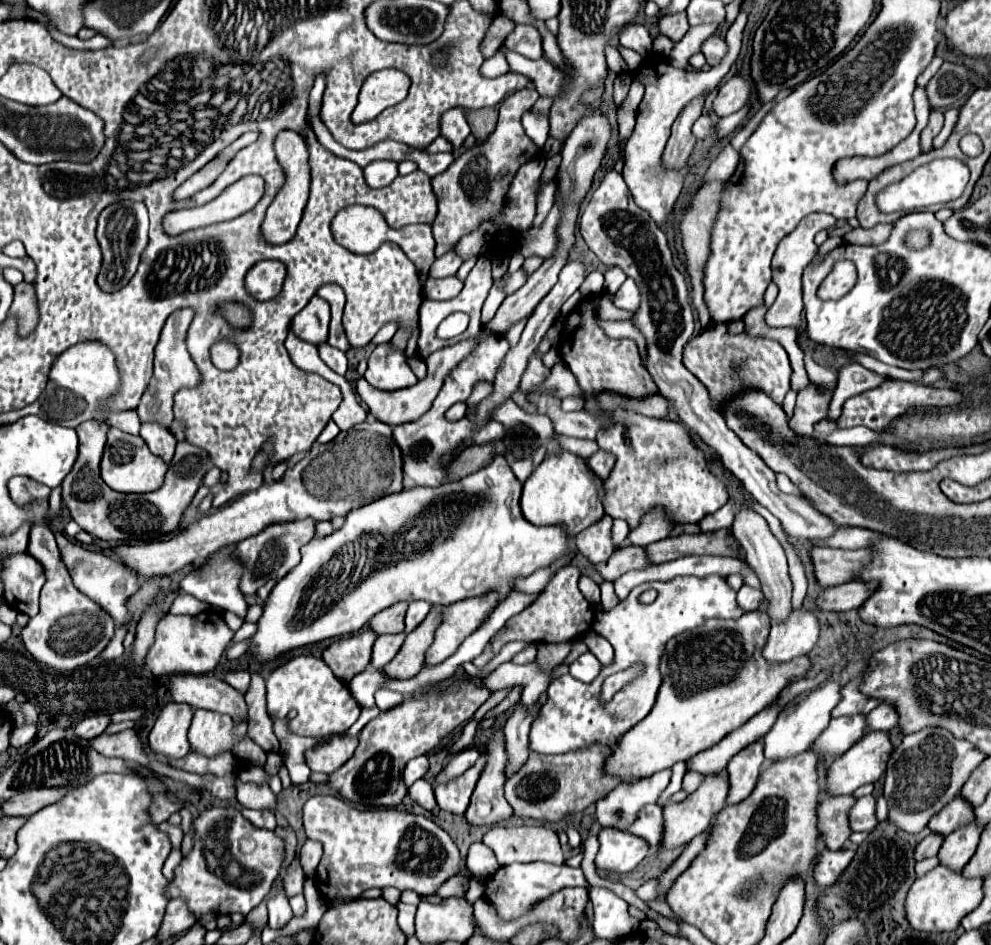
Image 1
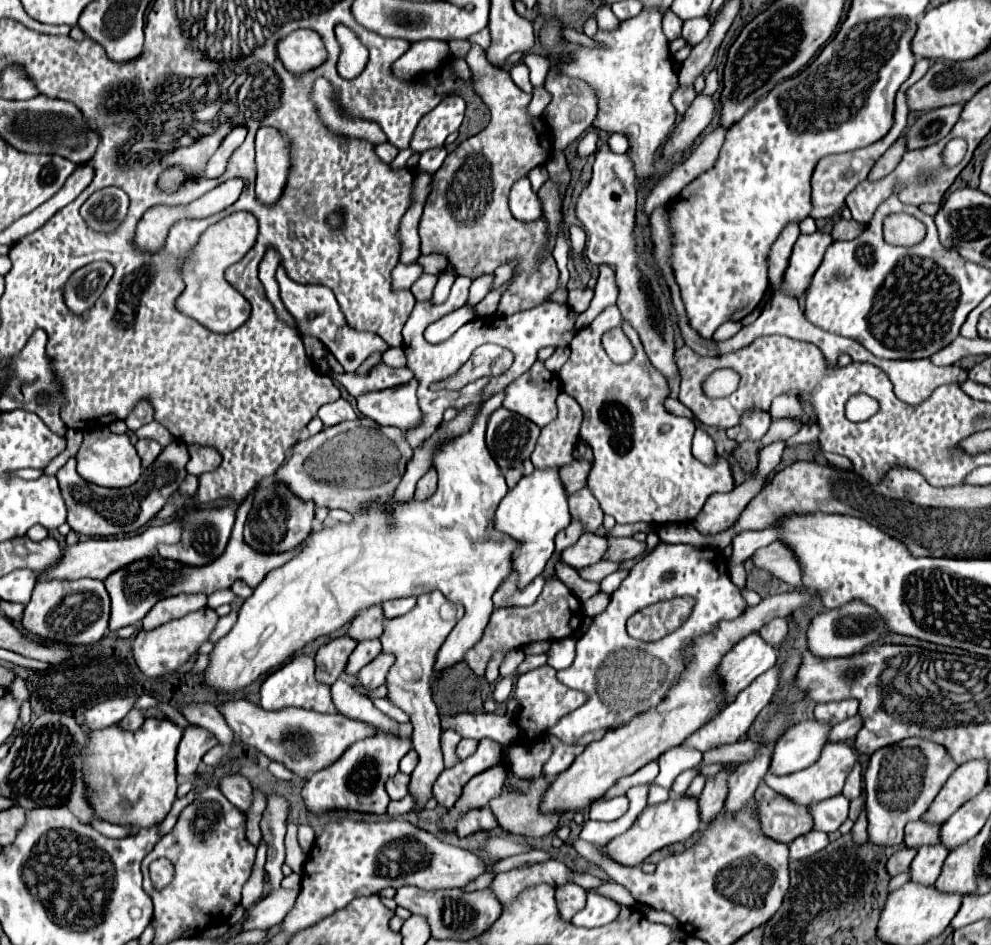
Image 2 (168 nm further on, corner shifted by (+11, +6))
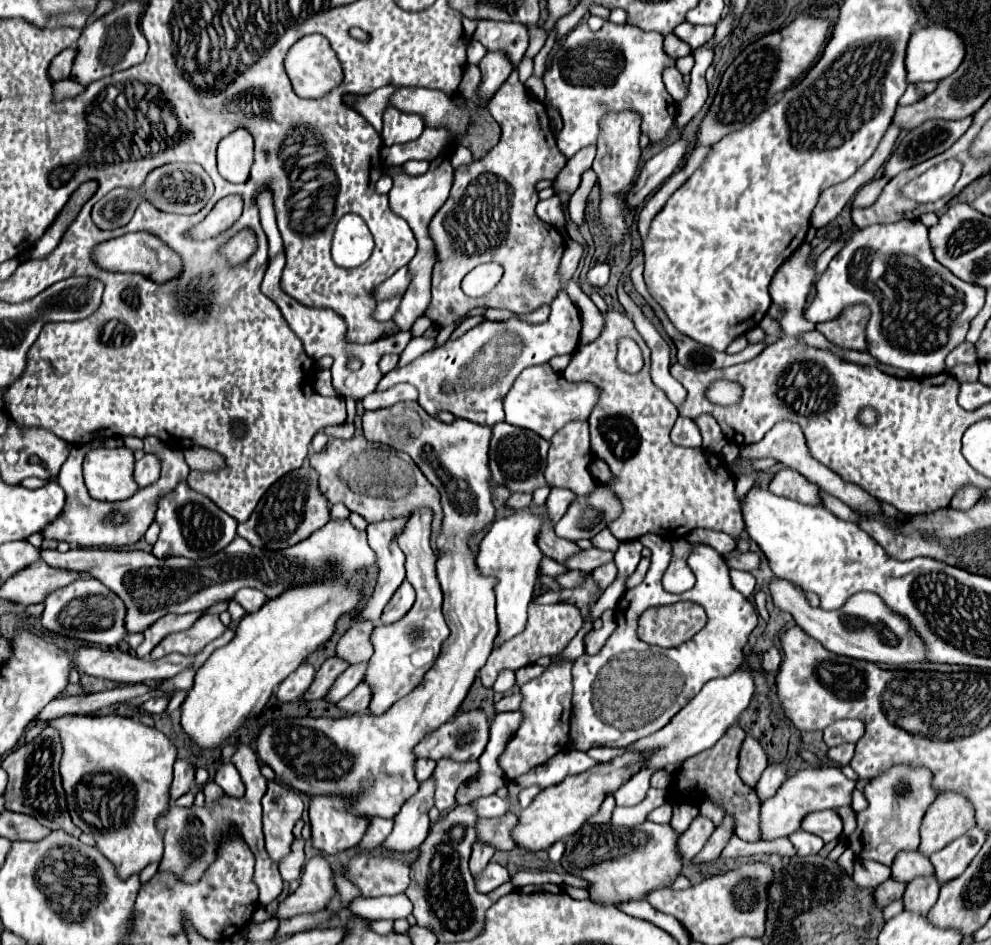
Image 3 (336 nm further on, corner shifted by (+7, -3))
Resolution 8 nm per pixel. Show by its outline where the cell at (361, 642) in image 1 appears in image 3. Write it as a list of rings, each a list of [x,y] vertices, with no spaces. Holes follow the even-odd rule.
[[[340,657],[326,659],[322,663],[322,667],[318,669],[316,679],[314,679],[312,687],[308,689],[308,695],[304,695],[304,699],[322,699],[330,691],[332,683],[338,679],[338,675],[342,671],[346,671],[346,667],[348,667],[348,663],[344,659],[340,659]]]

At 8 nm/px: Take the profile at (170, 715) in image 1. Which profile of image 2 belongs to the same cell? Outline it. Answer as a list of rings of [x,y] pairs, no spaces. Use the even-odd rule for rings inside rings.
[[[146,718],[138,732],[126,732],[118,724],[106,726],[104,730],[88,730],[80,720],[80,726],[86,732],[86,746],[84,746],[84,782],[88,786],[86,798],[92,806],[94,814],[100,820],[110,824],[130,826],[130,836],[136,834],[140,828],[152,828],[160,824],[174,800],[176,800],[176,748],[182,738],[182,728],[166,718]]]

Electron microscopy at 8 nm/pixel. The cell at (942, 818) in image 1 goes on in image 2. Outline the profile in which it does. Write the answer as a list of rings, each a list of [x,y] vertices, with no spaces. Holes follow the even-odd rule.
[[[924,820],[918,822],[910,822],[906,826],[906,838],[904,838],[904,846],[906,848],[914,848],[918,850],[920,846],[934,846],[940,842],[940,826],[934,824],[926,824]]]

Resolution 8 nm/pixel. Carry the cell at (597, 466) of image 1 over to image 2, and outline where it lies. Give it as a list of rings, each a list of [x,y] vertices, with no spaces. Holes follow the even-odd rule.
[[[574,460],[570,466],[560,468],[560,480],[564,482],[564,490],[568,490],[568,494],[574,494],[576,490],[580,490],[586,484],[590,468],[592,464],[584,460]]]

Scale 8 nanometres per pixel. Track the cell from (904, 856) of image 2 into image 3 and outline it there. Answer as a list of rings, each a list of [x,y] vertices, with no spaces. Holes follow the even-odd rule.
[[[890,877],[876,887],[876,903],[880,903],[880,907],[886,907],[894,899],[900,899],[904,895],[904,889],[906,889],[904,883]]]

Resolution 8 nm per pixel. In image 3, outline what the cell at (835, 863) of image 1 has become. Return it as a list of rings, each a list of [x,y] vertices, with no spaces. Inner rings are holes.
[[[796,831],[790,835],[790,841],[796,849],[796,853],[800,857],[806,857],[806,855],[814,855],[818,853],[822,847],[824,847],[824,841],[812,833],[806,833],[806,831]]]

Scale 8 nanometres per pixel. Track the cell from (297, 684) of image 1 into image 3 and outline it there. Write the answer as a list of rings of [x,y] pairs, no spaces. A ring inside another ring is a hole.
[[[302,663],[292,675],[288,675],[288,679],[284,679],[284,683],[278,685],[276,699],[280,703],[302,701],[304,693],[312,685],[312,681],[314,681],[314,667],[308,663]]]

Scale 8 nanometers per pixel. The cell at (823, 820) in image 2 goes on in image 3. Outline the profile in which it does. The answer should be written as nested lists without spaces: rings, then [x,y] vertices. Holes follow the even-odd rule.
[[[816,811],[804,817],[802,829],[822,837],[824,843],[830,843],[842,835],[842,819],[836,811]]]

